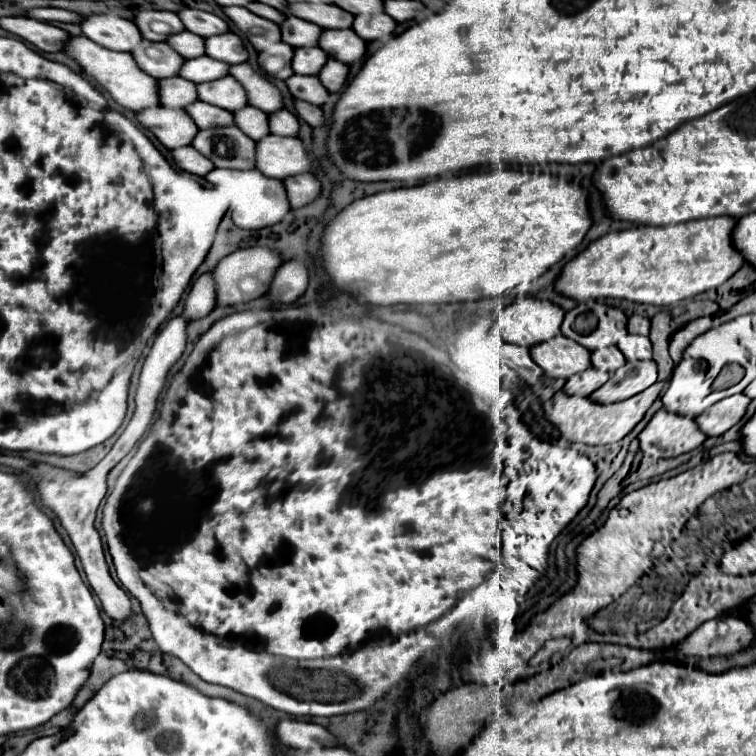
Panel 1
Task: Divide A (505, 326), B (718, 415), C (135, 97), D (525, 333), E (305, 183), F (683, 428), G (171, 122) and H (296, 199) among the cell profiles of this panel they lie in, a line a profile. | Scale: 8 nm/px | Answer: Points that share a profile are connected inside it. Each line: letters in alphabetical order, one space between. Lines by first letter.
A D
B
C
E H
F
G

